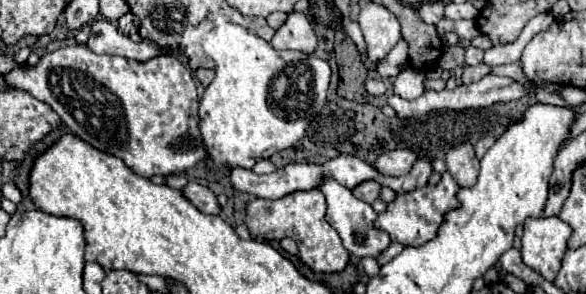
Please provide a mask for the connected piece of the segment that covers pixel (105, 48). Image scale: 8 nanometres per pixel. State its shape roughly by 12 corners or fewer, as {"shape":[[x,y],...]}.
{"shape":[[105,19],[91,23],[85,47],[97,55],[147,61],[161,55],[147,41],[133,43]]}

